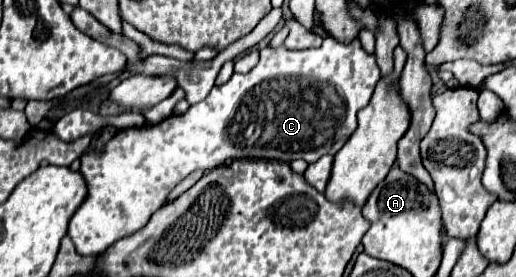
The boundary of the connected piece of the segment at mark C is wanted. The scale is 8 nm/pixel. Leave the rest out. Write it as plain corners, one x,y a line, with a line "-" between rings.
327,37
319,49
303,51
265,47
259,63
249,73
233,73
225,85
215,85
211,93
201,103
191,105
187,113
171,115
157,125
121,129
105,143
101,153
87,147
79,157
79,171
85,175
87,197
79,211
69,219
69,237
73,239
77,253
101,255
117,239
133,235
145,227
149,217
165,203
169,191
195,169
209,171
223,165
227,159
243,157
279,161
305,159
307,163
313,163
325,153
335,155
357,129
357,111
369,103
377,81
379,67
375,55
367,55
359,39
345,45

